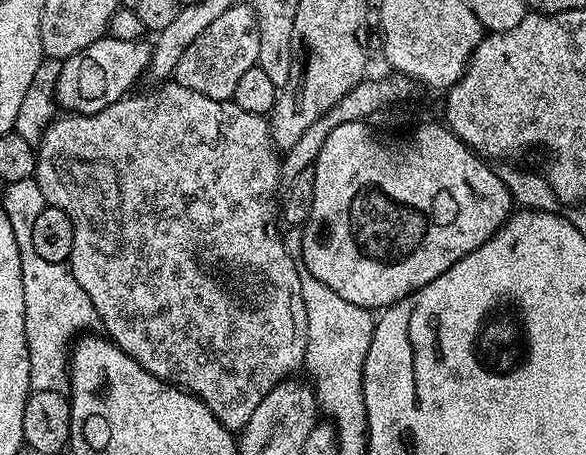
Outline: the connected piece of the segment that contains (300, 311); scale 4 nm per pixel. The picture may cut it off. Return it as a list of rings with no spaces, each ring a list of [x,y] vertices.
[[[157,86],[160,87],[149,94],[133,93],[122,97],[114,104],[102,108],[102,112],[65,113],[53,118],[38,143],[34,177],[38,188],[42,188],[45,203],[54,208],[62,208],[62,212],[66,212],[66,216],[70,216],[74,224],[70,269],[74,280],[82,284],[82,292],[90,296],[99,325],[108,329],[107,337],[118,348],[122,348],[124,354],[138,360],[142,368],[146,368],[146,372],[200,398],[226,429],[239,432],[248,423],[250,416],[254,416],[254,408],[258,408],[258,404],[266,400],[266,392],[270,392],[270,388],[278,383],[291,379],[295,375],[292,373],[303,367],[308,343],[301,271],[298,269],[297,259],[296,262],[292,259],[279,232],[272,227],[272,214],[274,218],[278,210],[276,201],[278,187],[282,182],[282,158],[272,145],[272,136],[268,133],[268,118],[265,115],[246,112],[246,108],[238,108],[236,102],[214,100],[185,86]]]

